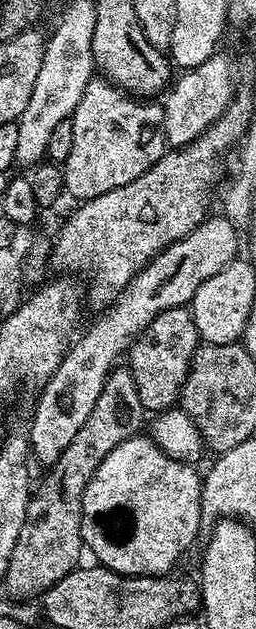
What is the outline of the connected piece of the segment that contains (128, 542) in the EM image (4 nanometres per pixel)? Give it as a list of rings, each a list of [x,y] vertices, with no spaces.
[[[134,437],[123,441],[119,445],[115,445],[115,449],[111,449],[111,453],[107,453],[107,457],[103,457],[103,461],[99,465],[99,469],[95,469],[95,473],[91,477],[91,481],[87,481],[87,489],[83,493],[83,509],[81,510],[81,542],[94,555],[96,562],[100,566],[109,568],[110,571],[118,571],[121,575],[148,575],[150,577],[161,577],[169,571],[181,558],[185,555],[185,550],[192,545],[197,539],[197,534],[203,530],[201,522],[201,485],[203,482],[200,474],[193,472],[194,468],[188,463],[181,463],[178,459],[163,453],[163,449],[159,449],[153,443],[152,438]]]

